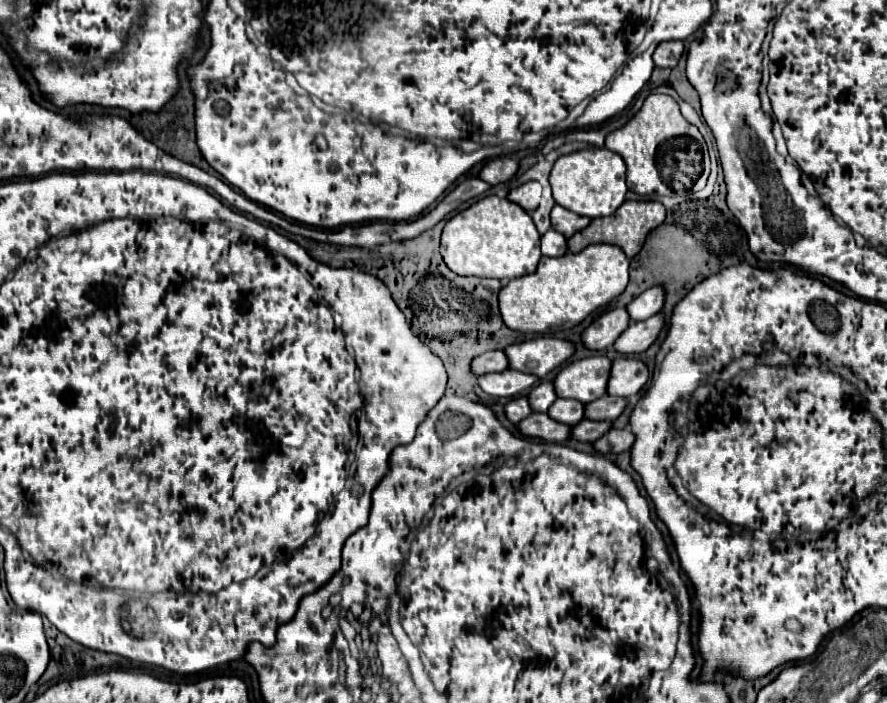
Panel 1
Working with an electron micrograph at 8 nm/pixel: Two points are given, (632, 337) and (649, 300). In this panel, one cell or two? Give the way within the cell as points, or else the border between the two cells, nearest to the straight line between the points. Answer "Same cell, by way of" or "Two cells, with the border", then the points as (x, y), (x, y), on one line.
Two cells, with the border (631, 322), (642, 322), (643, 320), (648, 320), (649, 318), (655, 316), (655, 314), (660, 313)

